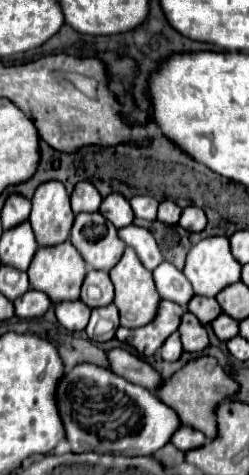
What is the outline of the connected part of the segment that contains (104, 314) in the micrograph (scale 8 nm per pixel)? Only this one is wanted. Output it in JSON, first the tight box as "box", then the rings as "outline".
{"box":[86,304,118,342],"outline":[[[110,304],[110,306],[104,306],[104,308],[94,308],[94,310],[92,310],[92,318],[90,318],[90,322],[88,322],[86,334],[88,334],[92,340],[102,342],[102,340],[98,340],[98,336],[94,334],[94,328],[96,328],[98,320],[110,320],[110,322],[118,328],[118,310],[116,310],[116,306]]]}

